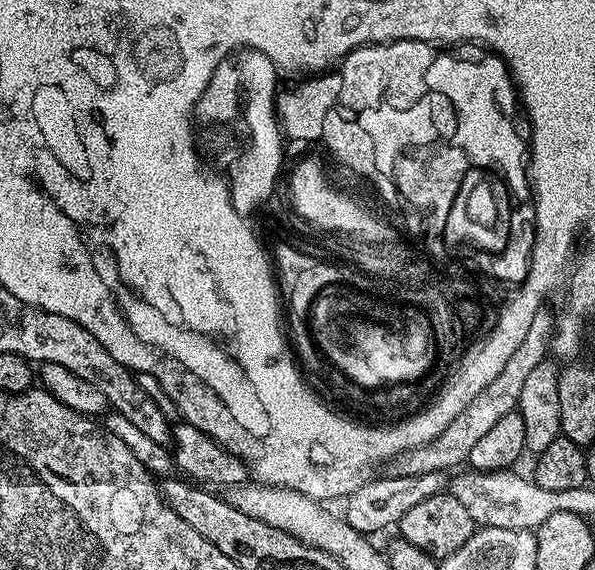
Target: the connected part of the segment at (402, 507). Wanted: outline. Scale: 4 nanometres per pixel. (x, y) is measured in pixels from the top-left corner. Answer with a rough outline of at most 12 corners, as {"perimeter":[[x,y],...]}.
{"perimeter":[[442,471],[370,479],[344,502],[359,533],[400,526],[446,492]]}

